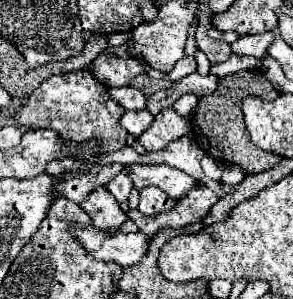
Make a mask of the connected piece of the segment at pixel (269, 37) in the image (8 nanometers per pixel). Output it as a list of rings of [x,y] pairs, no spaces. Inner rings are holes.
[[[261,33],[261,35],[245,35],[239,41],[233,43],[235,55],[251,55],[261,59],[267,51],[267,47],[275,41],[275,33]]]

